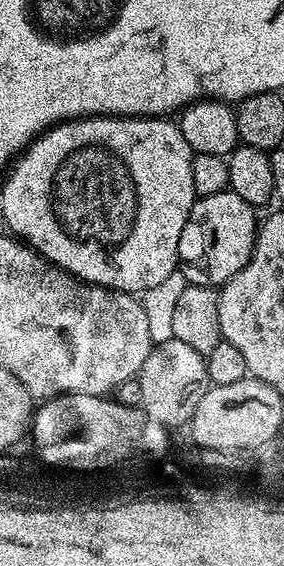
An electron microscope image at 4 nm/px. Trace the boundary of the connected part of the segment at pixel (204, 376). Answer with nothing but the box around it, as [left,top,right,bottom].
[136,338,211,429]

